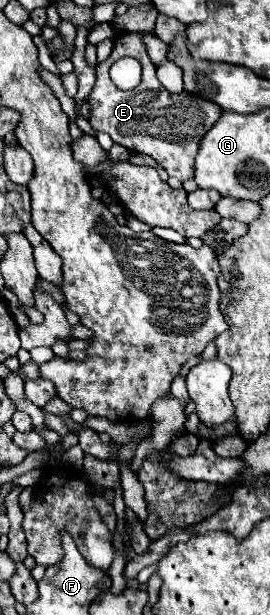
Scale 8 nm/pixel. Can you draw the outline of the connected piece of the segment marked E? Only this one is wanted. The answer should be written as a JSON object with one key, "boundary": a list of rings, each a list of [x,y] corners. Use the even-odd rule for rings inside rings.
{"boundary":[[[122,33],[116,37],[116,49],[112,57],[96,67],[96,85],[90,93],[92,117],[90,125],[94,131],[108,133],[114,143],[134,151],[150,155],[160,167],[166,169],[170,177],[186,181],[194,177],[194,159],[198,153],[198,145],[210,127],[218,121],[222,109],[212,101],[202,97],[194,97],[192,93],[170,93],[156,79],[156,67],[150,61],[144,43],[138,41],[136,33]],[[120,57],[136,57],[142,65],[142,81],[132,91],[120,91],[114,83],[110,83],[108,69]]]}

